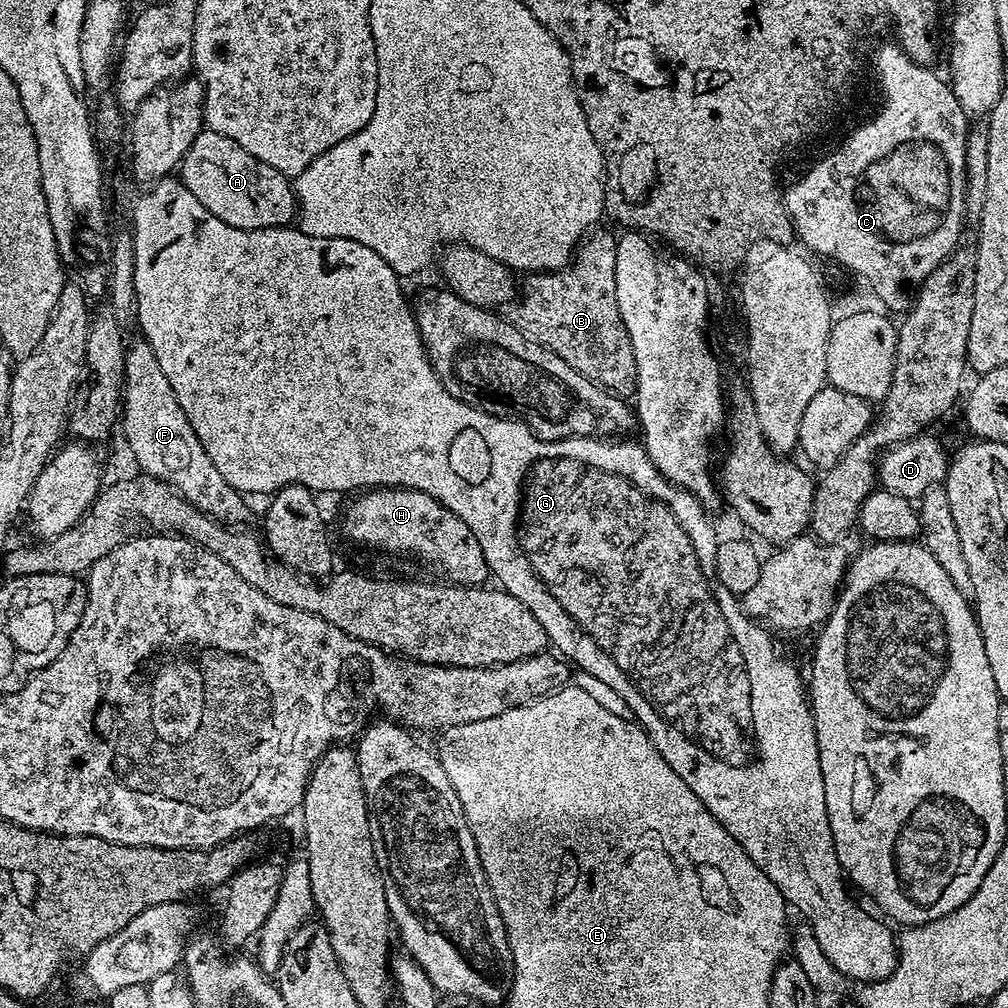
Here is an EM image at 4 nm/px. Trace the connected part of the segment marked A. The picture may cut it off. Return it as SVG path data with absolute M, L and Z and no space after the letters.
M201 130L180 160L178 179L214 218L242 230L283 228L293 223L298 212L293 181L242 150L226 134Z

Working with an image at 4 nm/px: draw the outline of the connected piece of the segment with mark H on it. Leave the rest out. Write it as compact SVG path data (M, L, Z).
M374 488L357 495L352 505L344 512L344 532L356 544L365 544L368 548L377 548L380 552L405 552L408 556L417 556L436 568L441 568L456 586L480 586L489 579L488 563L474 538L474 530L462 522L449 508L442 506L430 494L413 488Z

